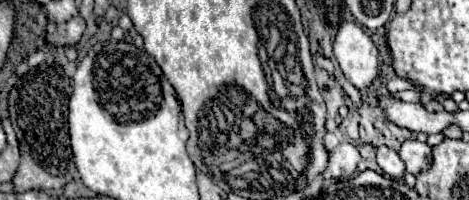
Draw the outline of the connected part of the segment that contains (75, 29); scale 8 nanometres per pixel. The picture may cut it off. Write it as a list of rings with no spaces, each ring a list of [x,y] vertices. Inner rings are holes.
[[[74,16],[68,22],[56,24],[54,30],[46,36],[46,42],[56,46],[66,46],[66,44],[74,46],[80,40],[82,32],[84,32],[84,20],[80,16]]]

